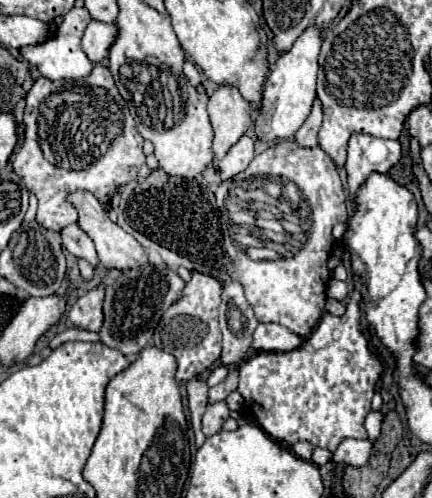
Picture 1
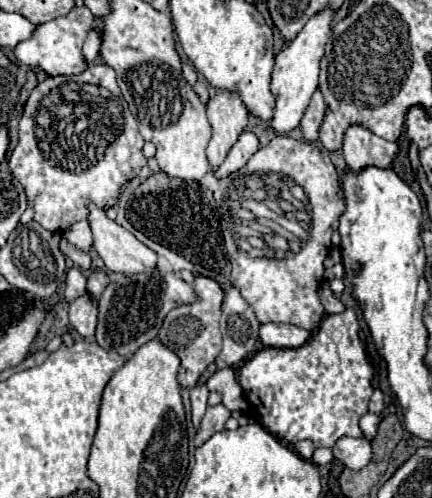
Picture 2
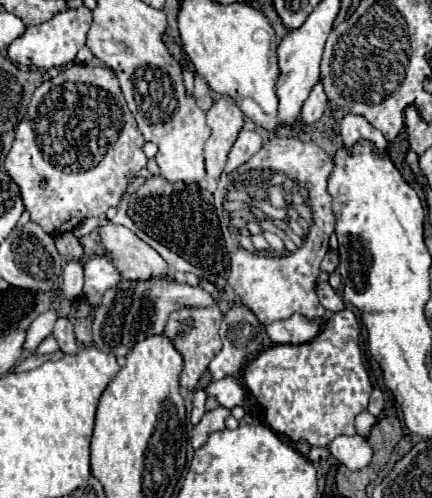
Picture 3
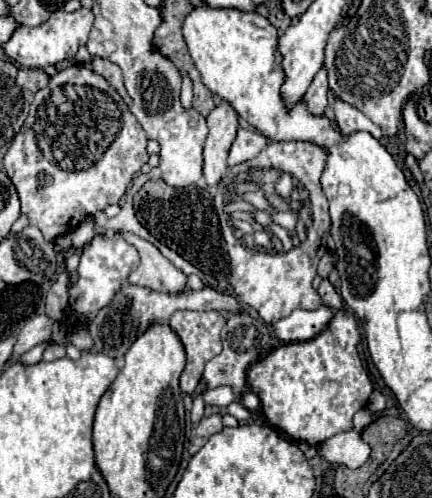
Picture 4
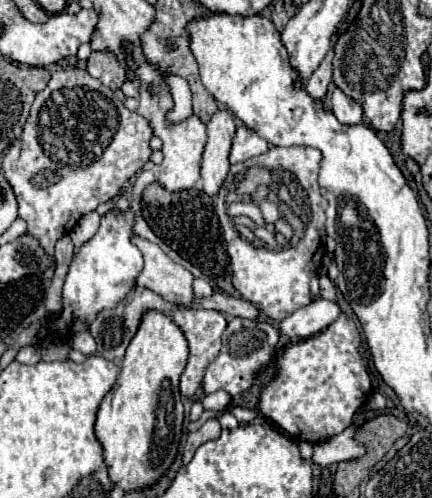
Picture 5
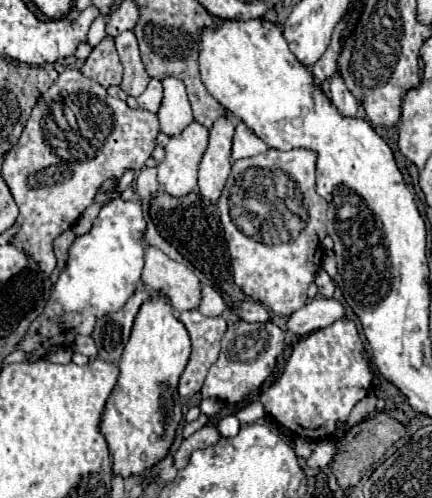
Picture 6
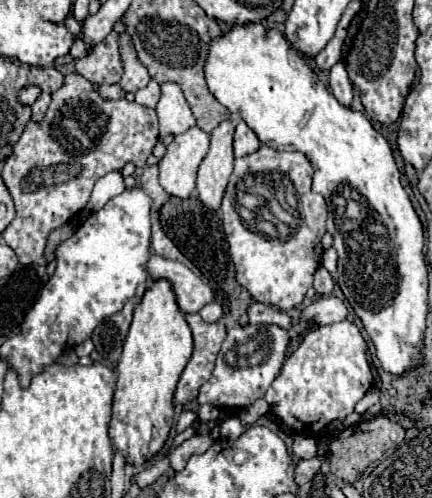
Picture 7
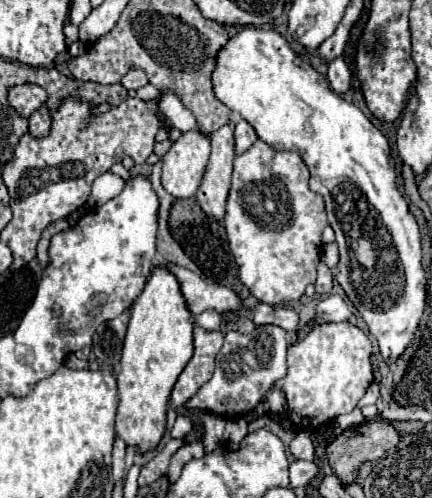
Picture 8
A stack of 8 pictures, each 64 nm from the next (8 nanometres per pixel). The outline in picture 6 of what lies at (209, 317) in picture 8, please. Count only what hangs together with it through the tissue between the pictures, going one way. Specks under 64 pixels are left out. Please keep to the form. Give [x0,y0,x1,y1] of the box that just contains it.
[198,284,226,316]

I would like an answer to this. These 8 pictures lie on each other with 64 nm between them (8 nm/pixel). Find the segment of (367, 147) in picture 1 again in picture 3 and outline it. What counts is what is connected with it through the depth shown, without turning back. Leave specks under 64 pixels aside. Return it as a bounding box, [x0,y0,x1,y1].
[342,116,388,152]

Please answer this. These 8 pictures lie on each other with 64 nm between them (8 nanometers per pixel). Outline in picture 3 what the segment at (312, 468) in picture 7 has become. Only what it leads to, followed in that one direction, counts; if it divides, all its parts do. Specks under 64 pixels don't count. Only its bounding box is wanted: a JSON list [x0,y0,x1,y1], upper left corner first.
[328,436,372,470]

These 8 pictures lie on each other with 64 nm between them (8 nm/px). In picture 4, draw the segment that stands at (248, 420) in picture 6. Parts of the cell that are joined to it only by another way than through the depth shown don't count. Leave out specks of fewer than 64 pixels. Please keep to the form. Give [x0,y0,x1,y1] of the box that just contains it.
[226,402,251,422]

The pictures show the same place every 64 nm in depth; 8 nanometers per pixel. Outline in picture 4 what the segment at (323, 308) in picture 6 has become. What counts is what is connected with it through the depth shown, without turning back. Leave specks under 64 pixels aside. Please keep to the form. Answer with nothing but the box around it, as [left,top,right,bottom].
[272,306,334,344]

